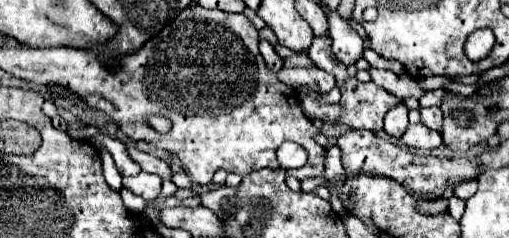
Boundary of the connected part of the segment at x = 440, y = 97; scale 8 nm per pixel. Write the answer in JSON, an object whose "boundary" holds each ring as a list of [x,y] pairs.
{"boundary":[[[436,89],[436,91],[428,91],[422,99],[420,99],[420,105],[422,107],[440,107],[444,103],[444,89]]]}

